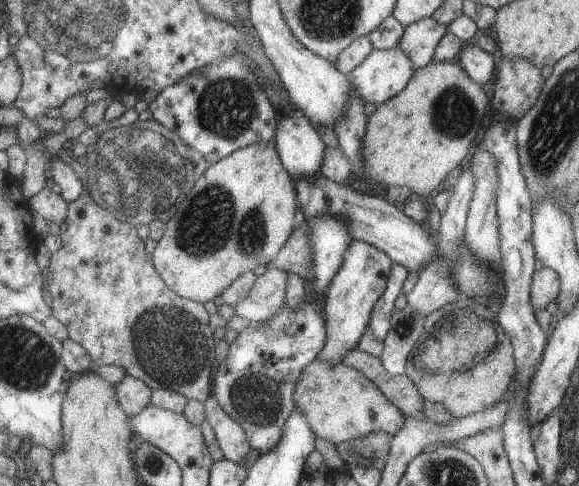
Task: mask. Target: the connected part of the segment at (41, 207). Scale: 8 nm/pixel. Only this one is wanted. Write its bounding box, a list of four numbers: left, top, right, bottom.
[30,185,69,226]

